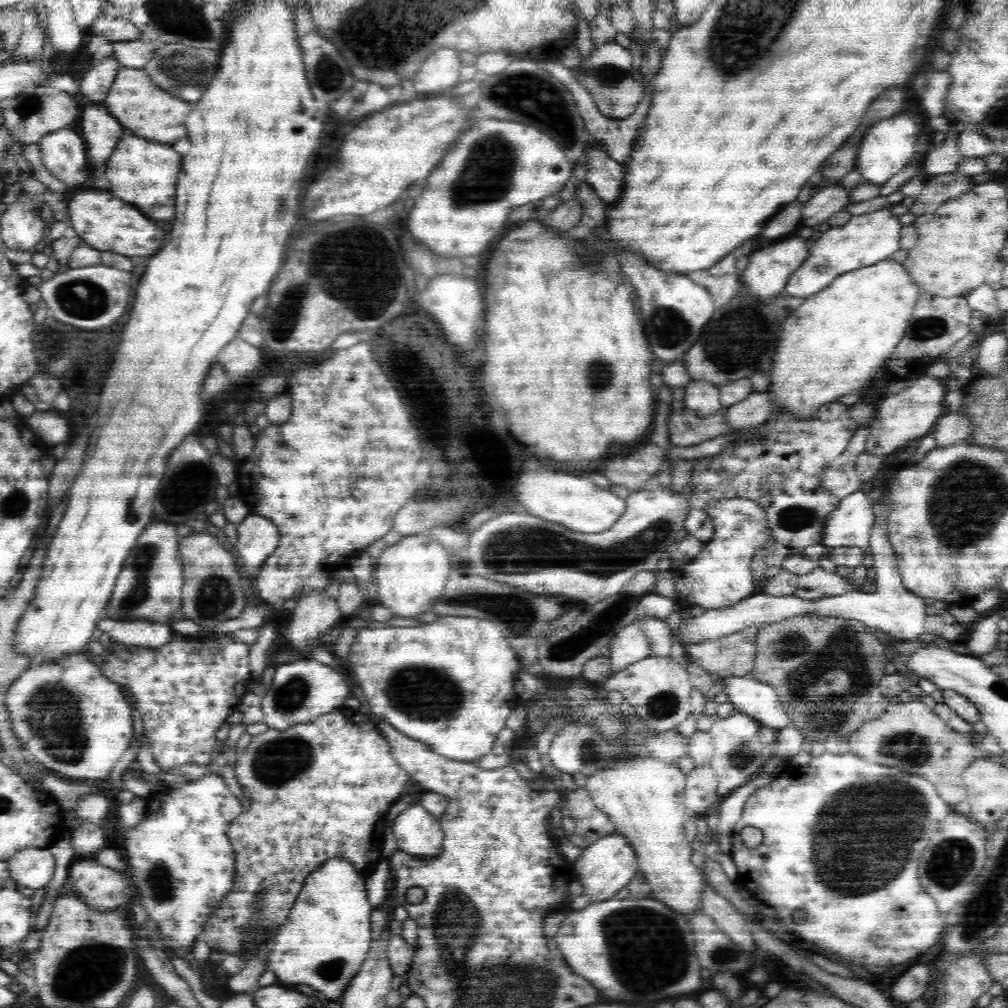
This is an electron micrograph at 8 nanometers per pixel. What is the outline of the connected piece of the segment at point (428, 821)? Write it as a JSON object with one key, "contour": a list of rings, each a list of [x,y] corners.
{"contour":[[[418,802],[404,810],[394,822],[397,848],[410,855],[429,859],[435,857],[443,843],[441,822]]]}

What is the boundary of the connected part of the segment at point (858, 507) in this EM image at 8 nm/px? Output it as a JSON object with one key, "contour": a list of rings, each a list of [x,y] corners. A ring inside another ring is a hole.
{"contour":[[[862,490],[848,494],[840,499],[838,506],[830,512],[824,522],[824,534],[822,534],[822,545],[834,549],[836,547],[860,547],[864,553],[870,552],[870,532],[876,522],[873,509],[873,501],[868,493]]]}

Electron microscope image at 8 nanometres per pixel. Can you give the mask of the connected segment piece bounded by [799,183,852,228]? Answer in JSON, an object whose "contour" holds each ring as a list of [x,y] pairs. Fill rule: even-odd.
{"contour":[[[826,184],[818,194],[801,206],[801,223],[799,226],[814,226],[827,221],[834,213],[844,211],[851,204],[850,192],[844,186]]]}

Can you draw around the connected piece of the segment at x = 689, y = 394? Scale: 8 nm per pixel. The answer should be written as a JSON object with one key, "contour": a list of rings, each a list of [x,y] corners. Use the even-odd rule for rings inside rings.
{"contour":[[[690,380],[685,386],[685,406],[696,411],[699,417],[713,415],[721,406],[720,389],[717,385],[704,380]]]}

